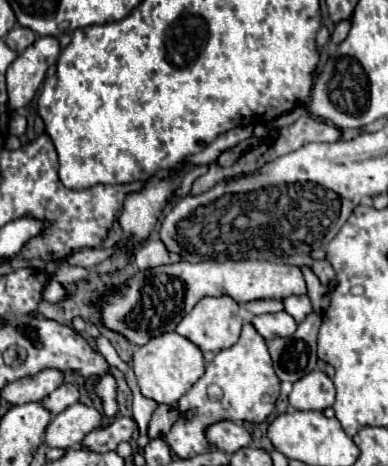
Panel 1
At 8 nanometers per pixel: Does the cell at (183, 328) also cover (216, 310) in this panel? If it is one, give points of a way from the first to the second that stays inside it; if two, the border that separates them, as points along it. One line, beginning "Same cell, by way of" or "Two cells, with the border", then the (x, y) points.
Same cell, by way of (199, 319)

